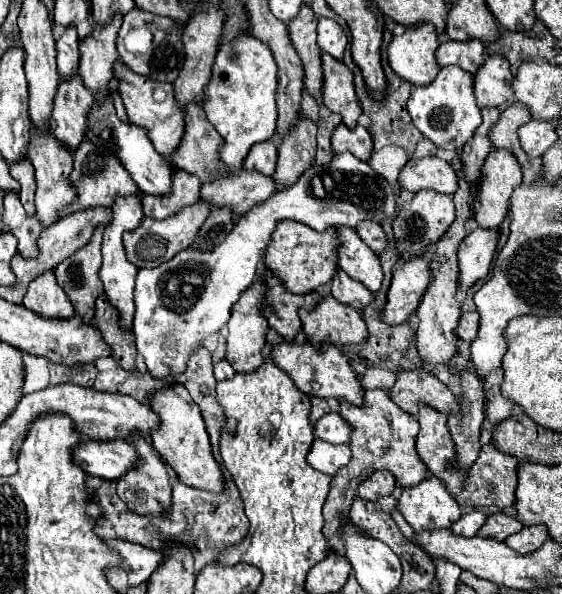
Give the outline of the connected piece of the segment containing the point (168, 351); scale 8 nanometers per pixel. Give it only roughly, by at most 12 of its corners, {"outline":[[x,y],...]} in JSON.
{"outline":[[352,154],[314,164],[210,252],[140,270],[148,372],[184,372],[256,280],[278,220],[324,232],[396,216]]}

